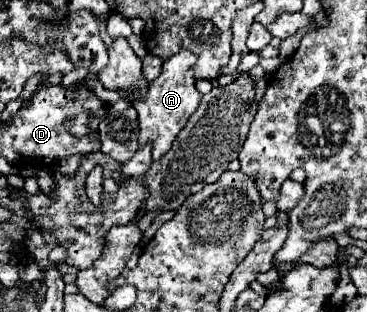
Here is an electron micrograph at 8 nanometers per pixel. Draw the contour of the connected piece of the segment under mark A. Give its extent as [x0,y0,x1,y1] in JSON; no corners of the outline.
[132,48,200,160]

